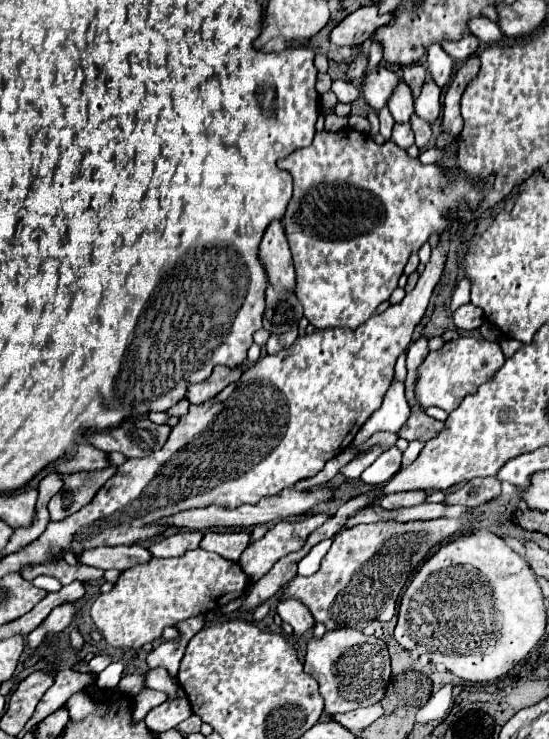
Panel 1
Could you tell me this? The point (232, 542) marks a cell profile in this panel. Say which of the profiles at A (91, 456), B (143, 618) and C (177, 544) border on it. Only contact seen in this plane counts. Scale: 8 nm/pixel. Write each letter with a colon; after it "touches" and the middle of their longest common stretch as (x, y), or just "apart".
A: apart
B: touches (218, 555)
C: touches (200, 540)

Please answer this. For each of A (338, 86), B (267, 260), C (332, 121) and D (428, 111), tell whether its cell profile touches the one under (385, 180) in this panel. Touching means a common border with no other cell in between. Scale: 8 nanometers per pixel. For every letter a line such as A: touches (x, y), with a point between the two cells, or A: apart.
A: apart
B: touches (290, 253)
C: touches (335, 131)
D: apart

